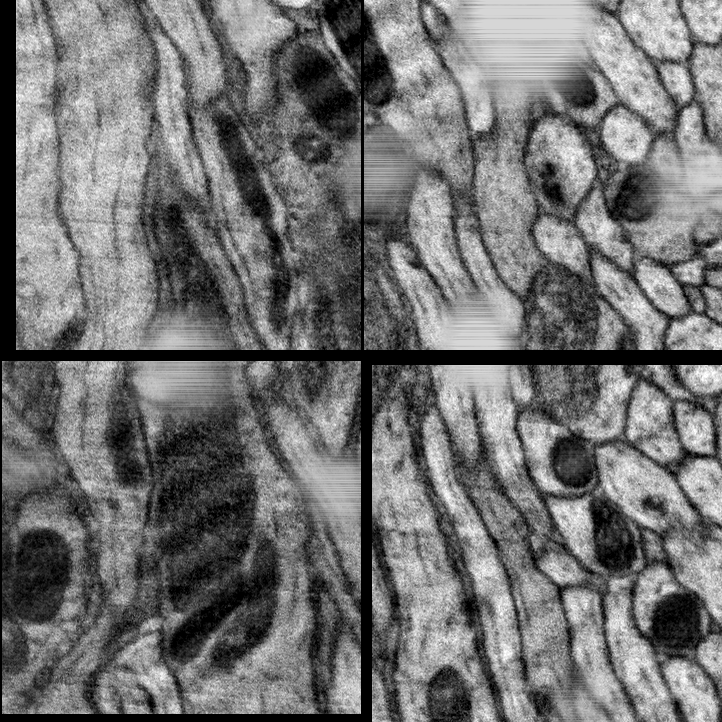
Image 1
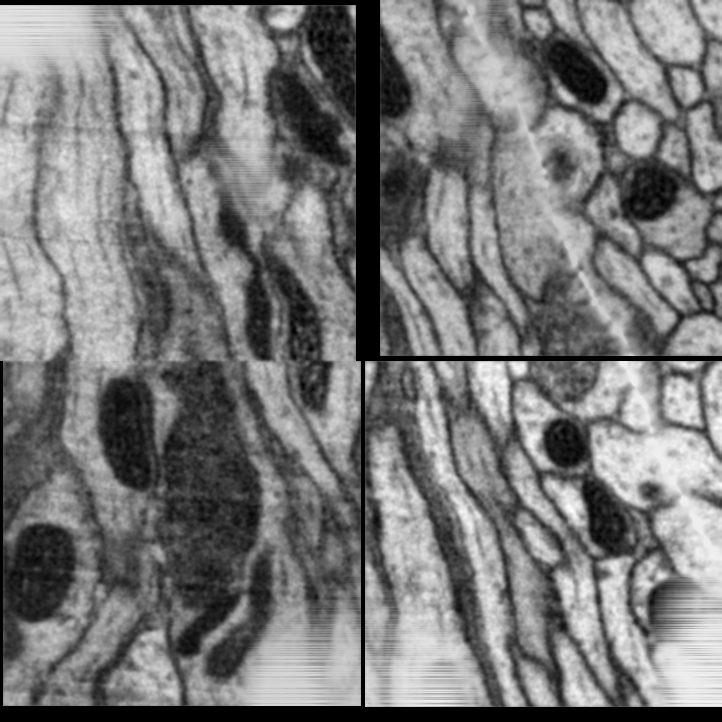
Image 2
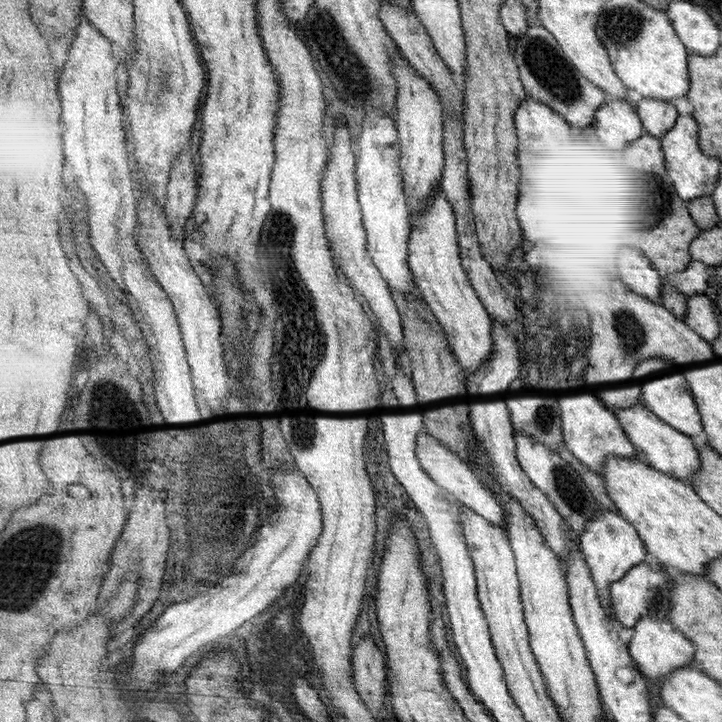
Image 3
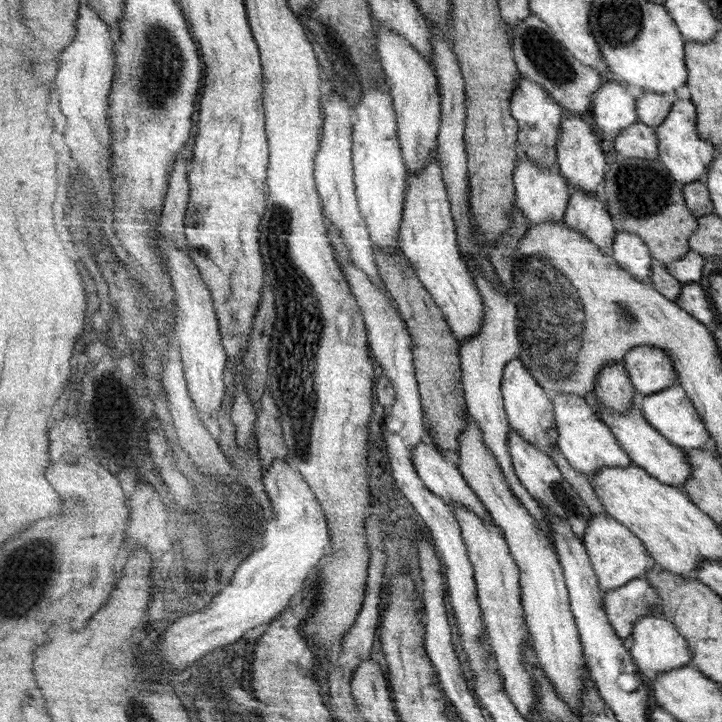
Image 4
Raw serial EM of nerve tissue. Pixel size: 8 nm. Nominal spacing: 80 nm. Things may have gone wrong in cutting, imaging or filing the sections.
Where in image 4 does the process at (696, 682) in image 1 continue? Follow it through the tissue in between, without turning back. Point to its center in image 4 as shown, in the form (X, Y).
(657, 646)

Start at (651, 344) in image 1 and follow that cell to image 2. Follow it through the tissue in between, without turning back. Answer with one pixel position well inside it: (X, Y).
(625, 273)

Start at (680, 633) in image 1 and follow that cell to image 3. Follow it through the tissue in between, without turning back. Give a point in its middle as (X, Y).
(646, 589)

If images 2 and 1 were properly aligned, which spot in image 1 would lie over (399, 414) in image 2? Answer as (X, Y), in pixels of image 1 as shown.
(402, 427)

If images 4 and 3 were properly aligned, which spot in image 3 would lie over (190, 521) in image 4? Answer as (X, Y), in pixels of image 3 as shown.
(188, 510)

